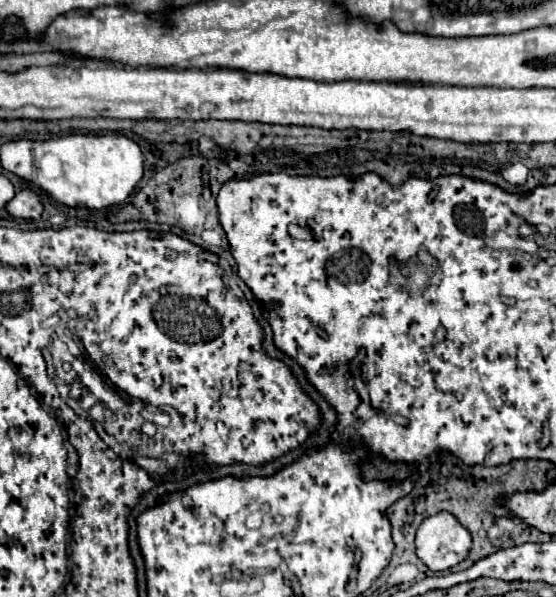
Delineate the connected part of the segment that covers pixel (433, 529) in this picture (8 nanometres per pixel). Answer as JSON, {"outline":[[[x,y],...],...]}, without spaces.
{"outline":[[[437,513],[421,523],[415,545],[417,557],[430,570],[444,571],[467,557],[471,535],[451,513]]]}

